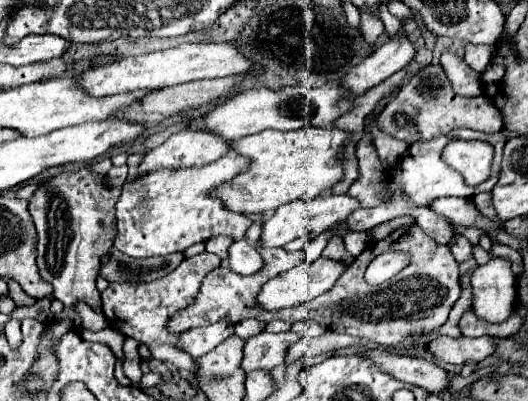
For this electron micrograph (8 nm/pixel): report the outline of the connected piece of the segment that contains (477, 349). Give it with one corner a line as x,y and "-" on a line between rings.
439,337
429,343
429,349
445,363
479,363
493,353
493,337

